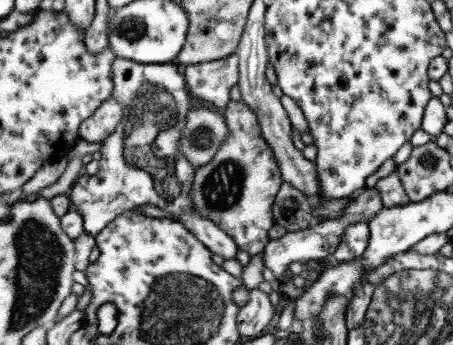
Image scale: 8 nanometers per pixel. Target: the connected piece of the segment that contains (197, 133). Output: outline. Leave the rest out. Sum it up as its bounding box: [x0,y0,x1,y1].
[179,105,229,169]

